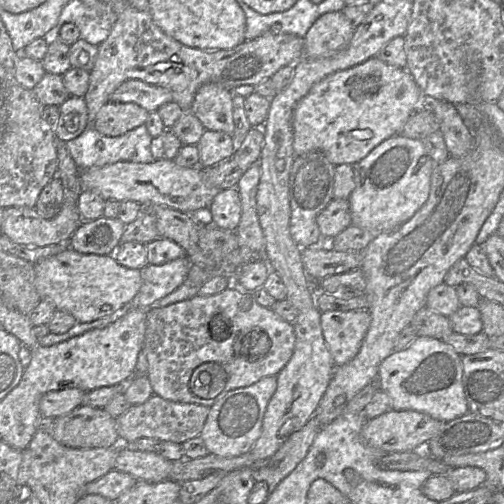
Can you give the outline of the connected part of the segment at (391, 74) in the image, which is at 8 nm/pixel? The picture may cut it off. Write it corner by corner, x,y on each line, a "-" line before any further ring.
374,56
351,68
336,71
316,83
298,102
292,117
295,157
310,151
320,151
335,166
354,165
366,157
384,140
400,134
416,110
429,110
432,97
423,96
406,68
388,65

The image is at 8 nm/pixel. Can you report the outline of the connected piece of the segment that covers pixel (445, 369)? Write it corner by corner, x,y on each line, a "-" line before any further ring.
419,336
407,348
394,351
382,362
376,379
379,381
380,390
390,397
392,410
423,412
444,423
469,412
463,385
462,356
440,339

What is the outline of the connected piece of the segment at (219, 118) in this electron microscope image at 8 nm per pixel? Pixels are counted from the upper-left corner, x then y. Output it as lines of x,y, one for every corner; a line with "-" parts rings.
206,83
197,90
189,109
206,130
234,134
233,92
218,83

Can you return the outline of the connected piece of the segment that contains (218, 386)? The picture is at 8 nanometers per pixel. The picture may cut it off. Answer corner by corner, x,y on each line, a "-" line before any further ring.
206,362
193,371
190,390
198,397
210,399
218,395
228,382
226,370
217,362

